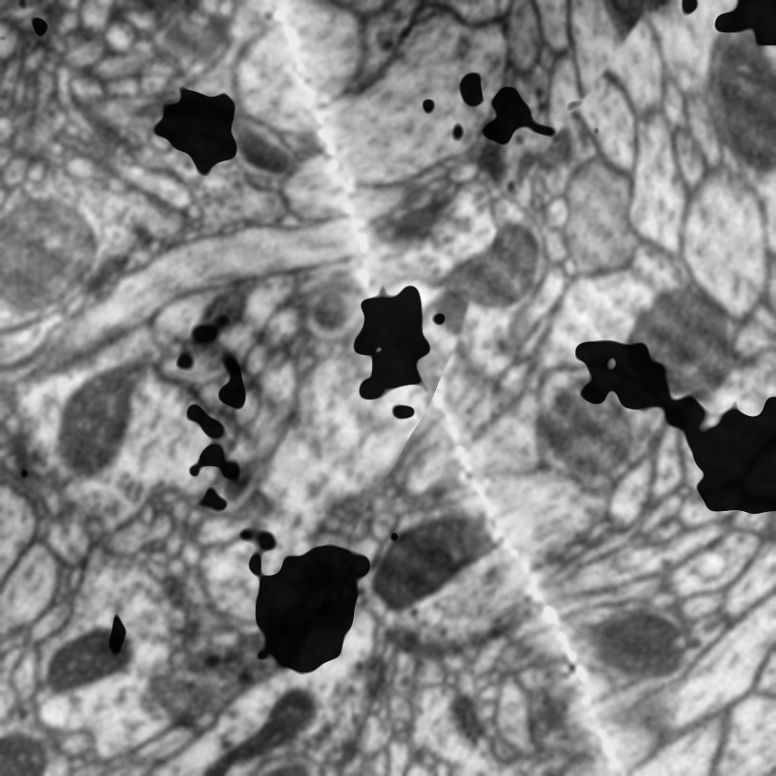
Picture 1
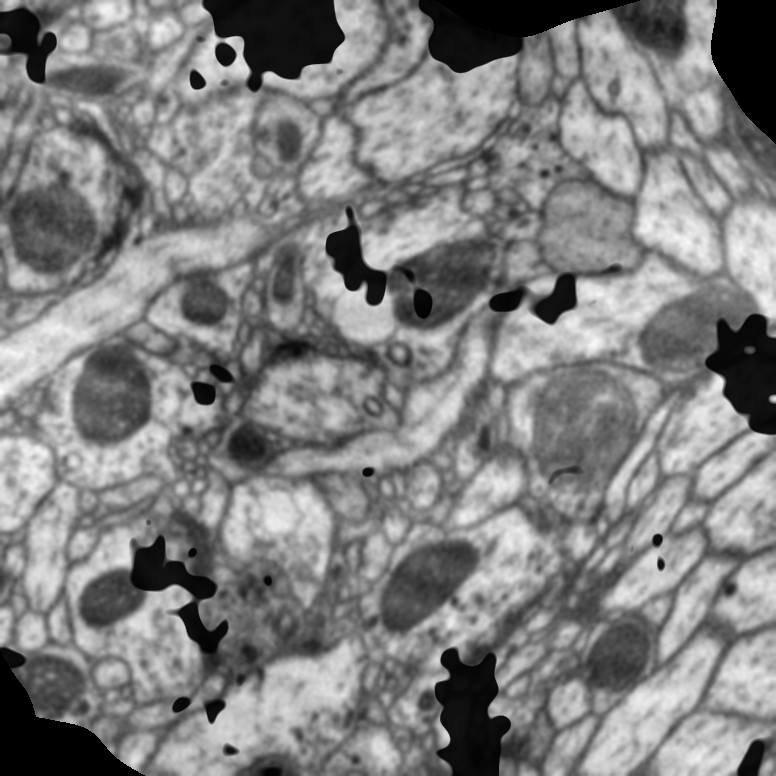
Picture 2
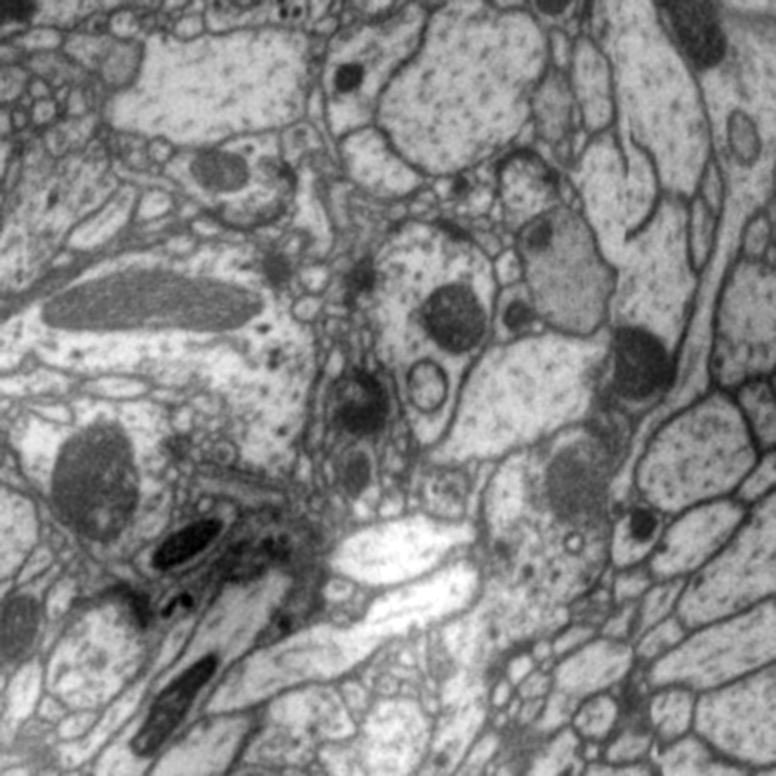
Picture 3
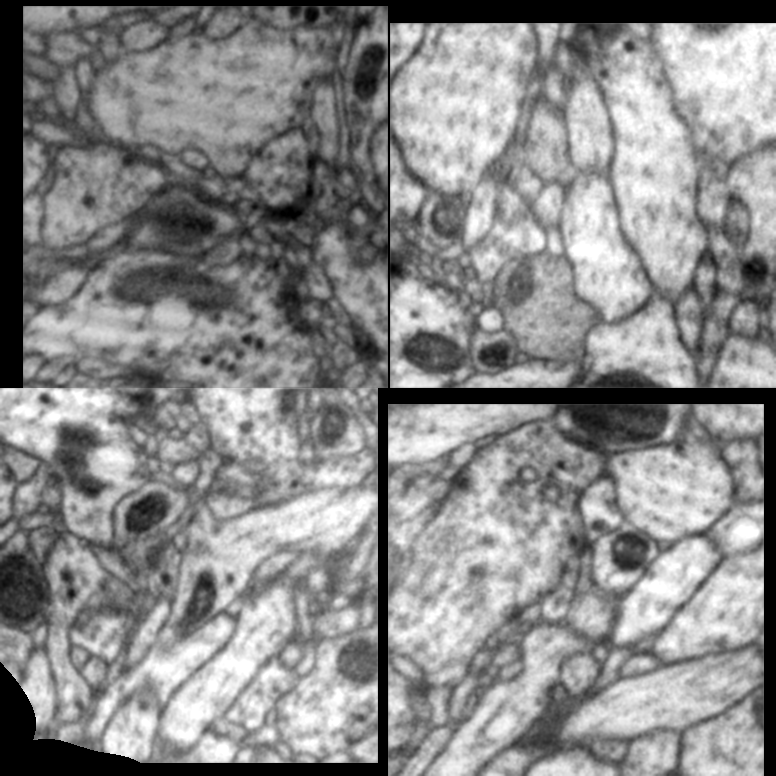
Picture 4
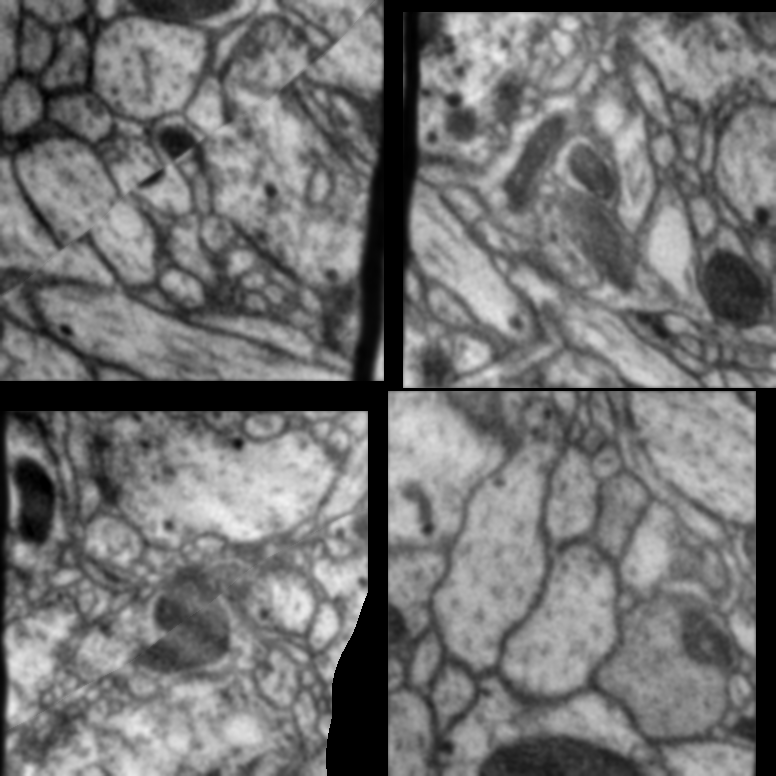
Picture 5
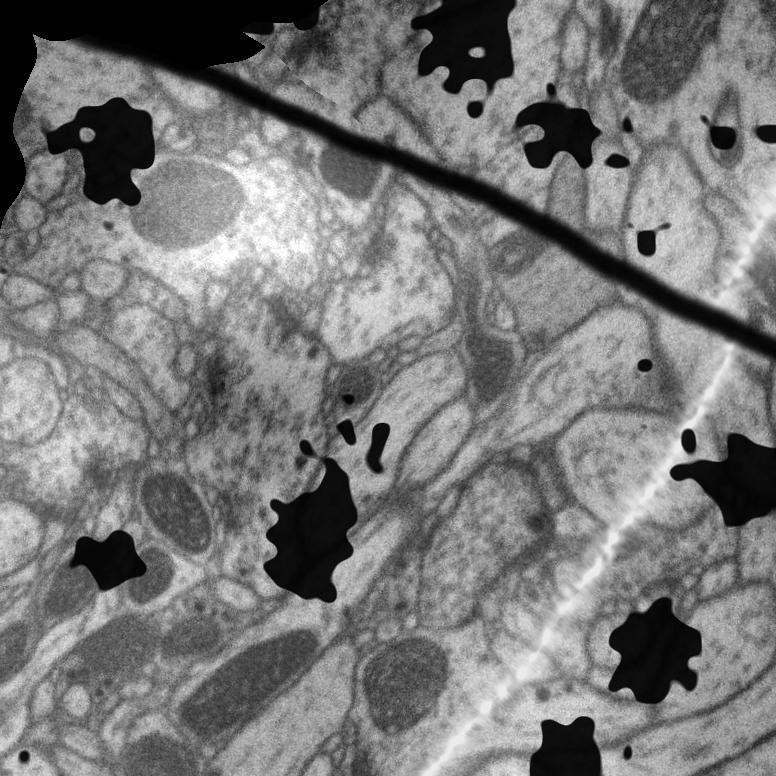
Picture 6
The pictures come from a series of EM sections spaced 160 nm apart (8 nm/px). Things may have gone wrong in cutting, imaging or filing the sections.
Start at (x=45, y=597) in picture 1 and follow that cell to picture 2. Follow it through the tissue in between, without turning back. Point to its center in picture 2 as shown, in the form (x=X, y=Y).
(x=48, y=533)

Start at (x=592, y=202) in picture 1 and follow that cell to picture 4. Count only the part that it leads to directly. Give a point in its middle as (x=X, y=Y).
(x=549, y=323)

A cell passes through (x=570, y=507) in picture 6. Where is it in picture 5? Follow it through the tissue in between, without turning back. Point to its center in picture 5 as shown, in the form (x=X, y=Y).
(x=207, y=110)

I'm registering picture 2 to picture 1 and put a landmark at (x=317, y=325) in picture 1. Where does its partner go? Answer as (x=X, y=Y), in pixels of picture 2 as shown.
(x=285, y=322)

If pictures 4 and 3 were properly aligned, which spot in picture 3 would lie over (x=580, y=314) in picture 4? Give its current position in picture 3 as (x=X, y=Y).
(x=589, y=281)

